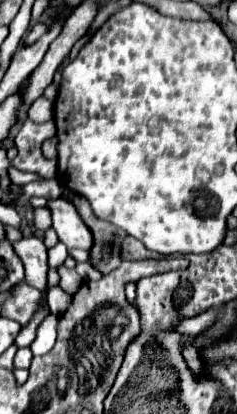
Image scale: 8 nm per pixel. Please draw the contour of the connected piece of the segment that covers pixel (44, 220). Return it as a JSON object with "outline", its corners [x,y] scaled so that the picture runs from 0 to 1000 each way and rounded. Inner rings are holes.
{"outline":[[[173,500],[173,505],[139,510],[139,543],[173,563],[190,563],[207,553],[207,543],[215,543],[215,514],[207,514],[198,500]]]}

